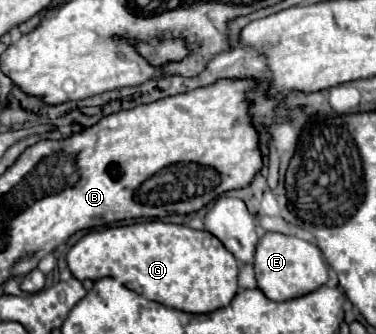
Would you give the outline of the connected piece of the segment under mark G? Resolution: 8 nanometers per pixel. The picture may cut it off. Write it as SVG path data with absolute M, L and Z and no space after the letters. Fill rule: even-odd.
M161 220L90 231L70 249L66 261L80 281L112 277L156 303L186 313L222 309L238 291L238 261L212 233Z

